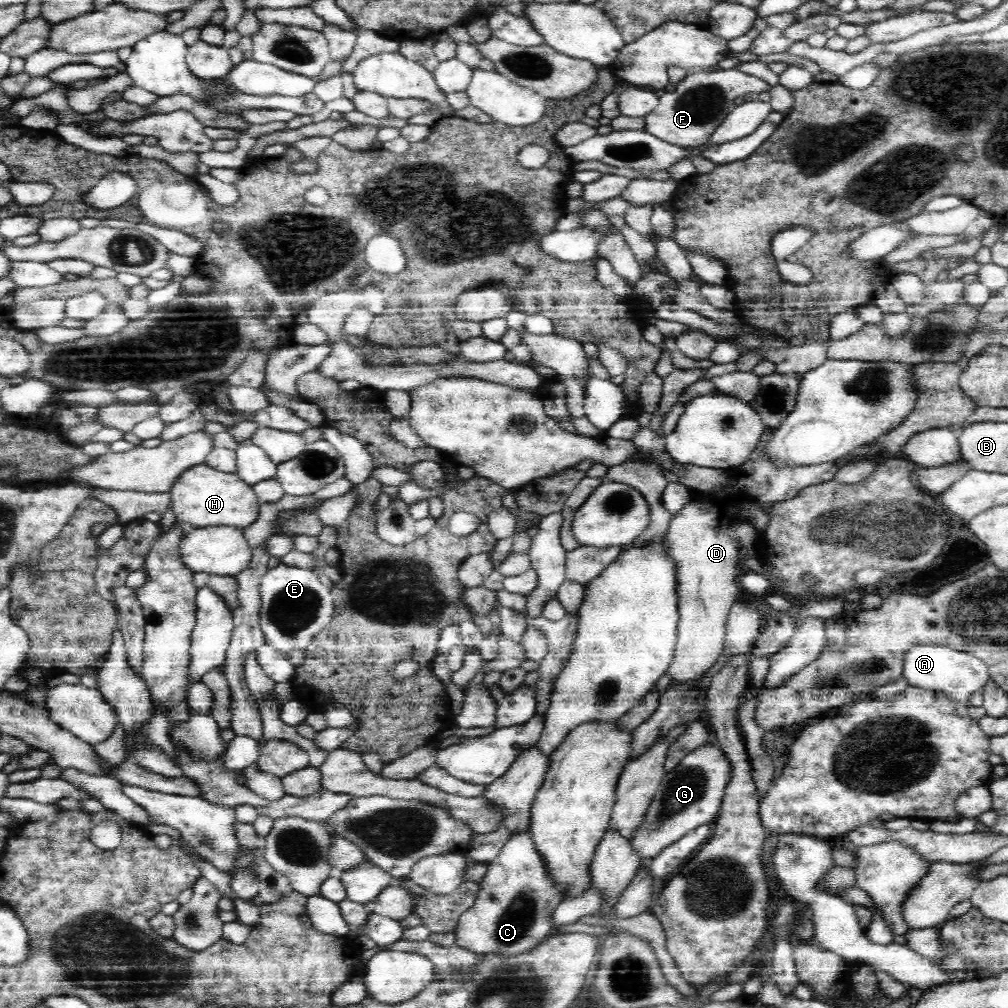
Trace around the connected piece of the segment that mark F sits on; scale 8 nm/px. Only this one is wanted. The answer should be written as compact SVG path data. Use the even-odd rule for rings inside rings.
M733 69L692 70L675 88L666 89L659 98L658 106L646 117L645 129L660 140L676 147L694 147L706 144L724 118L735 107L734 101L748 93L770 92L768 82Z

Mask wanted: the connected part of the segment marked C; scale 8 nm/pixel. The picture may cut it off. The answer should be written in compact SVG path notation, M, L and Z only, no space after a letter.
M518 833L510 837L500 854L486 863L486 872L478 883L480 888L476 900L473 901L473 906L460 916L454 932L455 946L484 955L504 956L505 959L538 952L554 933L550 916L561 902L556 896L556 891L549 886L548 877L544 874L544 863L540 860L531 835Z

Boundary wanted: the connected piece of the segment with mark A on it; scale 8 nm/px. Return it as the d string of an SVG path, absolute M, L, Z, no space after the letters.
M910 644L901 653L902 676L910 686L934 688L966 703L970 692L981 690L990 677L988 667L971 652L960 652L945 644Z

